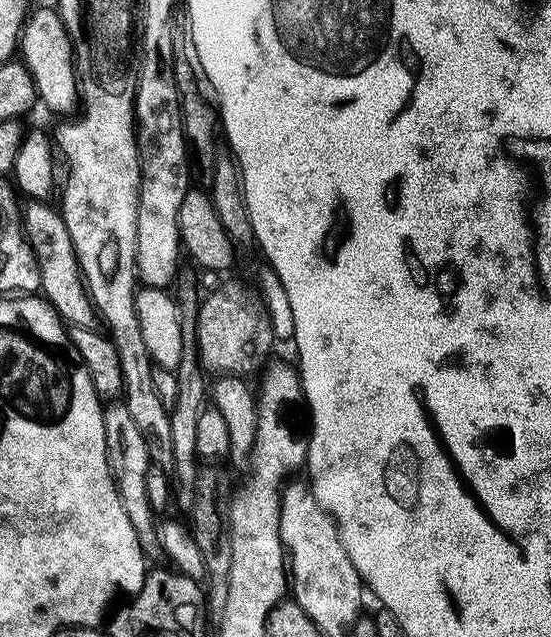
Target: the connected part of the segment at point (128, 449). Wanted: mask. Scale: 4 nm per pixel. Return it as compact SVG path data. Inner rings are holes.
M110 403L105 406L105 434L108 440L108 455L110 470L118 485L118 492L125 503L132 525L141 541L141 547L149 556L161 554L161 534L152 525L156 515L150 506L149 493L147 491L147 477L153 470L150 447L146 437L134 417L134 413L123 403Z

